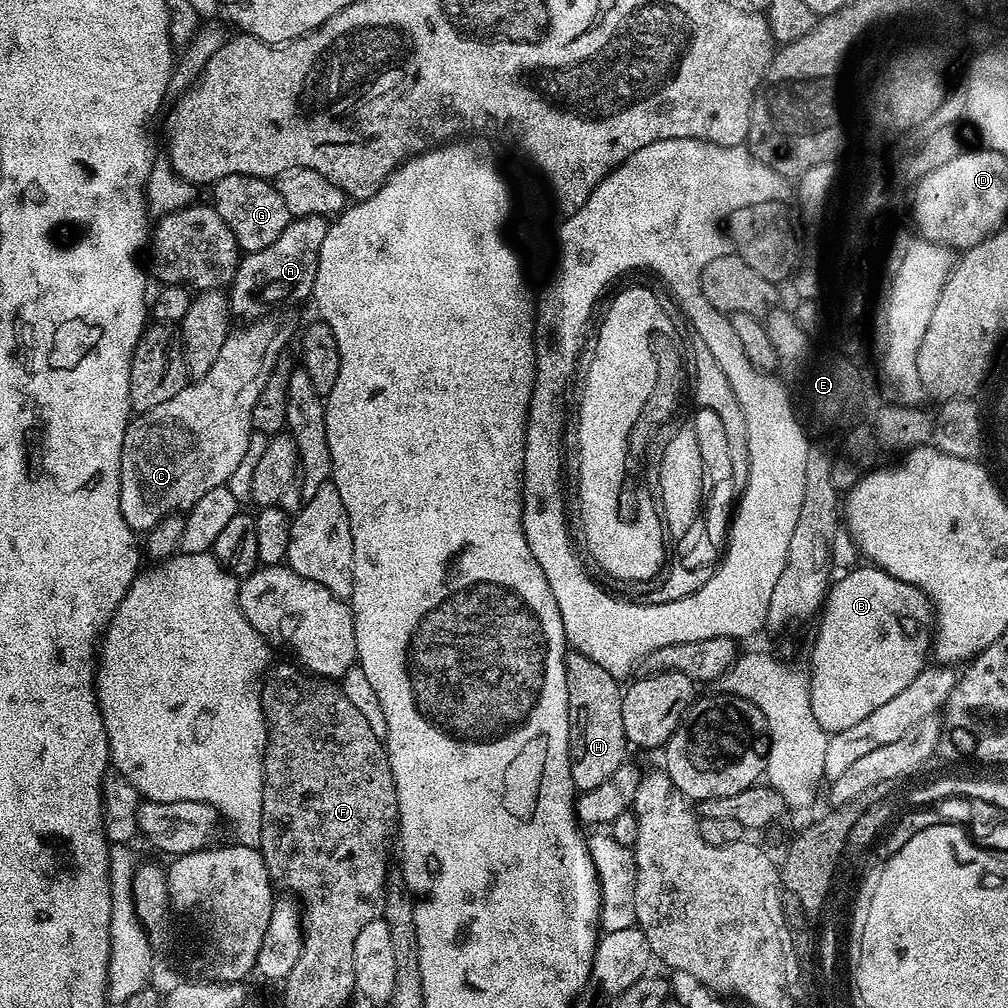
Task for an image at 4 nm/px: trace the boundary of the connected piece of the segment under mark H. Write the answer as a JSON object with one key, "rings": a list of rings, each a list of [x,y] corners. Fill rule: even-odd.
{"rings":[[[575,650],[569,651],[566,657],[566,686],[570,706],[570,774],[574,778],[577,793],[582,793],[594,790],[594,786],[606,782],[606,778],[610,778],[610,774],[614,774],[614,770],[618,770],[618,766],[625,763],[627,756],[624,755],[630,751],[630,745],[626,730],[622,730],[624,694],[621,681],[617,677],[606,674],[606,670],[598,666],[598,662],[590,662],[590,658]]]}

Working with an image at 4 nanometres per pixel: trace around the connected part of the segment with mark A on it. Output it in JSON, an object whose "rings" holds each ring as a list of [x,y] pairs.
{"rings":[[[322,216],[294,218],[282,230],[275,242],[266,250],[241,255],[240,265],[230,285],[230,303],[233,317],[251,322],[269,315],[271,308],[283,304],[300,304],[311,297],[314,278],[318,274],[318,254],[322,250],[322,238],[326,238],[329,221]]]}

